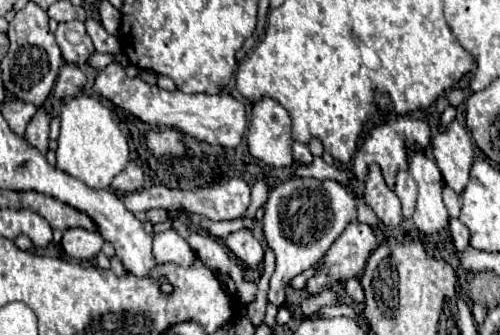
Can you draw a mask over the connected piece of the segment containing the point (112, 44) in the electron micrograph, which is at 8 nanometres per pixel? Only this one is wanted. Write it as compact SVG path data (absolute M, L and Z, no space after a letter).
M92 18L86 20L86 32L88 32L88 36L92 38L94 48L96 48L98 52L104 52L104 54L110 54L110 56L116 56L116 54L120 52L120 42L118 42L118 38L112 36L112 34L108 34L98 20L92 20Z

